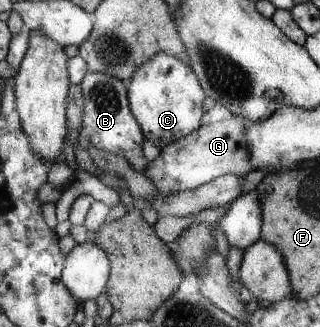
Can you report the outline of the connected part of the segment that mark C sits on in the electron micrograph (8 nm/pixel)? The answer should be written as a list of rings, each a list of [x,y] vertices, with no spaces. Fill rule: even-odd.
[[[168,53],[155,55],[144,63],[127,83],[127,99],[132,99],[131,111],[136,111],[136,119],[144,123],[144,135],[148,135],[148,141],[154,143],[160,151],[202,127],[202,103],[206,96],[192,68]]]

